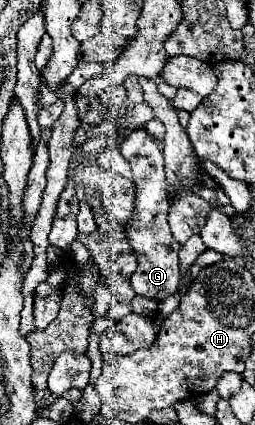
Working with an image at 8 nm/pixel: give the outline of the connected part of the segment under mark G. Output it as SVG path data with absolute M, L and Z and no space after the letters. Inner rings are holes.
M137 129L131 131L123 145L123 157L129 161L135 181L135 223L131 227L123 227L127 241L137 257L137 271L131 275L131 285L137 295L155 299L161 303L179 287L183 285L183 275L179 271L179 243L173 239L167 213L169 213L169 197L167 197L167 181L165 181L165 167L163 167L163 151L161 143L157 143L147 131Z

